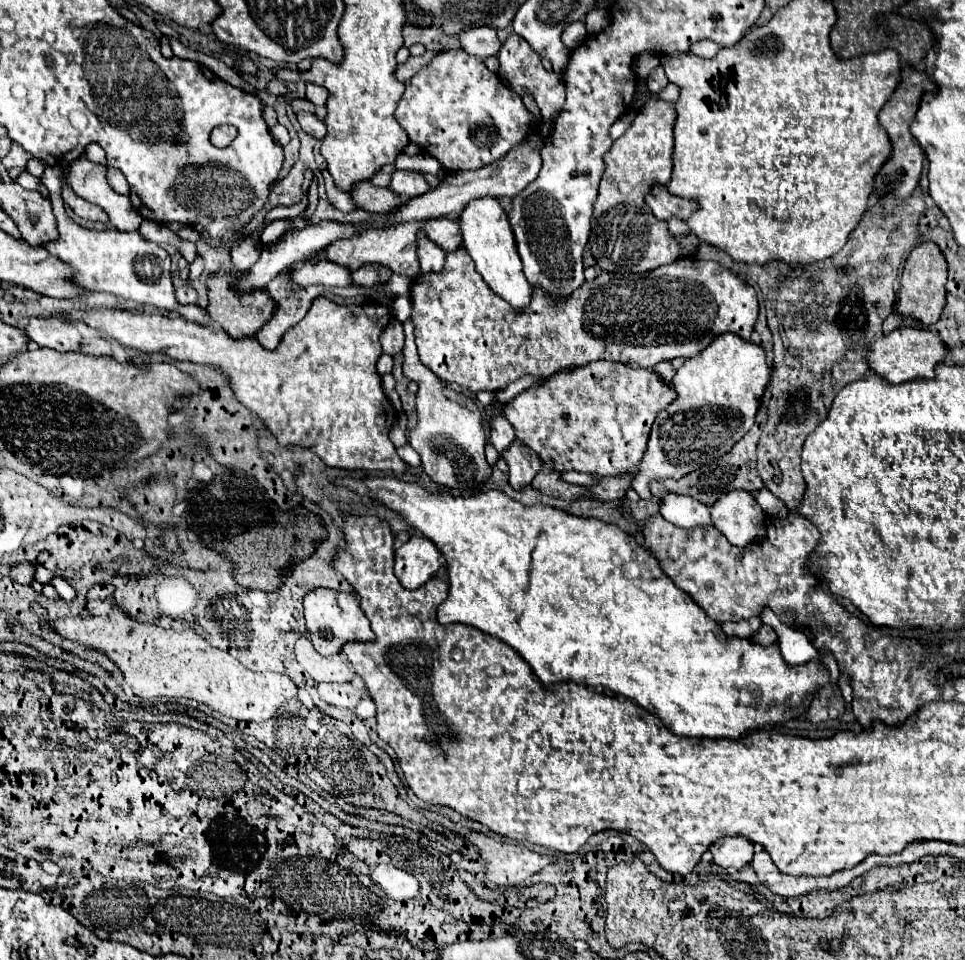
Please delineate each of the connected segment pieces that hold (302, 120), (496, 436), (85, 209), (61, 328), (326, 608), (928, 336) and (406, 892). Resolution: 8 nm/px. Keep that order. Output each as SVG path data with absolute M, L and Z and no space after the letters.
M299 111L297 113L297 121L301 125L301 129L309 135L313 135L315 139L323 139L327 129L325 129L325 123L321 119L317 119L313 113L307 113L307 111Z
M497 415L491 423L491 443L495 445L495 449L499 453L503 453L505 449L509 449L515 441L515 431L509 425L509 421L505 421L503 415Z
M63 185L63 201L75 211L75 215L79 215L85 221L101 221L101 223L107 223L107 213L101 207L89 203L89 201L83 201L67 185Z
M31 317L25 333L37 345L55 349L59 353L81 351L81 333L73 323L67 323L59 317Z
M315 589L305 597L305 621L313 647L321 655L335 655L349 641L373 641L375 633L371 631L369 619L361 611L359 601L353 593L341 593L331 589Z
M897 327L889 335L875 337L867 349L865 359L877 375L881 375L887 383L897 385L919 377L931 379L935 375L935 365L943 361L945 351L947 351L945 345L931 331L917 329L917 327Z
M377 865L369 871L369 879L381 887L381 891L395 899L395 901L407 901L413 899L419 893L419 883L413 875L405 873L403 869L397 869L393 865Z

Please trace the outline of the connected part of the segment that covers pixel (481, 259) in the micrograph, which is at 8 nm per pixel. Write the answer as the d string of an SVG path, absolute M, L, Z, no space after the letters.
M481 197L477 201L471 201L463 209L459 221L461 221L461 231L463 231L463 245L467 253L471 255L471 259L475 261L475 267L485 279L485 283L491 287L495 295L505 299L513 307L515 313L521 313L529 305L533 289L525 281L521 259L513 241L513 231L509 229L509 221L505 221L505 211L499 205L499 201L493 197L489 199Z

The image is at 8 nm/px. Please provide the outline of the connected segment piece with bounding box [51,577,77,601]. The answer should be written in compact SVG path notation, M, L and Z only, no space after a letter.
M53 577L53 583L51 583L55 589L57 589L57 593L65 599L65 601L73 601L73 599L77 599L77 591L65 581L65 579L61 579L61 577Z

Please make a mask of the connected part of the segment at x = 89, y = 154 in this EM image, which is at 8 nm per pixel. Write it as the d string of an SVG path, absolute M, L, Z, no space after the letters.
M89 145L89 147L85 149L85 157L87 157L89 161L93 161L93 163L99 163L99 165L105 165L105 167L107 167L105 151L103 151L101 147L97 147L97 145Z

